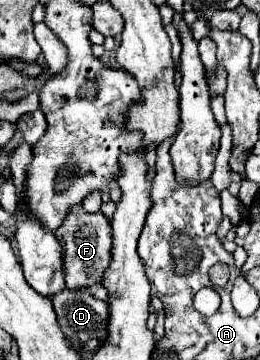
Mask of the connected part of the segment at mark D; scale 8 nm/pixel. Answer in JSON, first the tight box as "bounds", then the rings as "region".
{"bounds":[50,289,108,343],"region":[[[64,289],[56,295],[50,295],[50,301],[58,315],[60,329],[70,341],[86,343],[90,339],[104,339],[108,301],[92,297],[86,289]]]}

